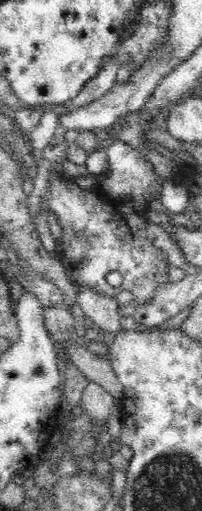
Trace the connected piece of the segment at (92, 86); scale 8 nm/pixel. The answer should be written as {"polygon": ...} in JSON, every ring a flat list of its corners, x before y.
{"polygon":[[109,59,100,73,89,80,74,98,70,98,68,102,61,104,61,106,77,109,80,106,90,104,90,102,100,100,100,97,106,96,117,84,116,73,119,68,120,63,116,59]]}

